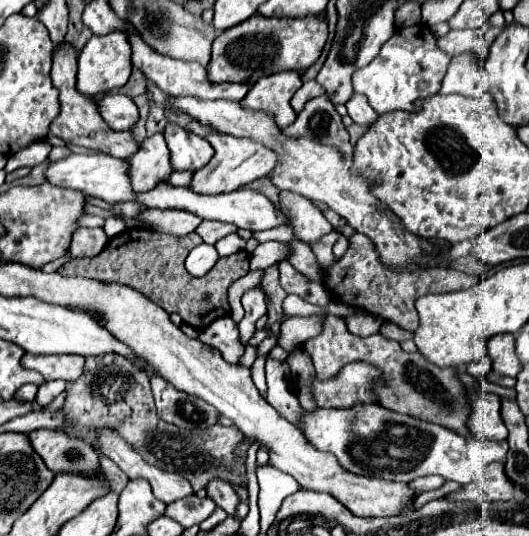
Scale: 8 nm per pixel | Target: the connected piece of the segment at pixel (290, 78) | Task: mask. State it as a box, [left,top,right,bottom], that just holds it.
[242,70,302,128]

